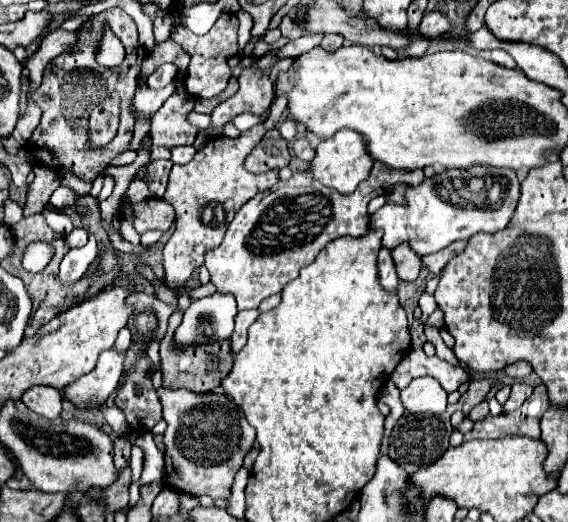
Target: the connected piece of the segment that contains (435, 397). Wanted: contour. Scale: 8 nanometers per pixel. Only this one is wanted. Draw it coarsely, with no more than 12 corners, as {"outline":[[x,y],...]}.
{"outline":[[414,378],[400,392],[404,408],[442,414],[448,392],[434,378]]}

